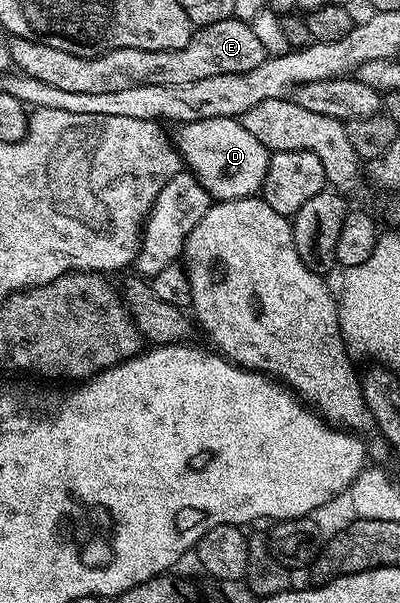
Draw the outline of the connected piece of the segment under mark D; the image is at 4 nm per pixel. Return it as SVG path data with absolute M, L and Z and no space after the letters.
M209 118L199 122L184 122L177 130L176 149L181 161L211 199L227 202L237 198L253 198L261 191L264 176L268 172L271 151L264 144L260 144L260 140L256 140L256 136L252 136L252 132L248 132L248 128L244 128L238 118Z

